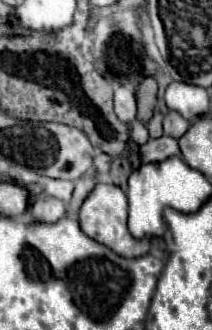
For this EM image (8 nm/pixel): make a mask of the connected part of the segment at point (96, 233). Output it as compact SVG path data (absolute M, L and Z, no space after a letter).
M97 184L79 210L79 224L81 224L81 230L89 238L101 242L103 246L111 248L119 256L137 258L137 256L143 256L143 254L149 252L149 246L151 246L149 238L137 240L127 230L127 196L123 194L123 190L119 186Z

